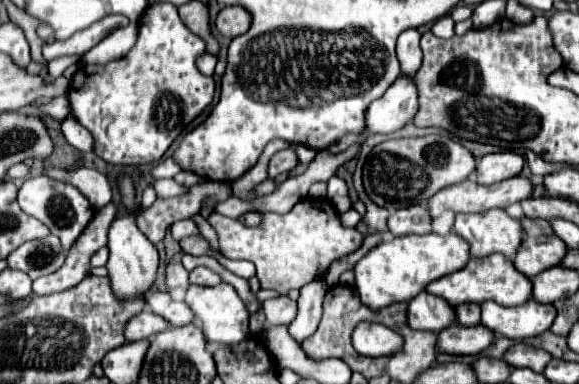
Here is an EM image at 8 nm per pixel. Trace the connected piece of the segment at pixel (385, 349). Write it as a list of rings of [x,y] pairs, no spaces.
[[[361,322],[353,332],[353,346],[363,356],[391,356],[403,350],[403,338],[384,325]]]

